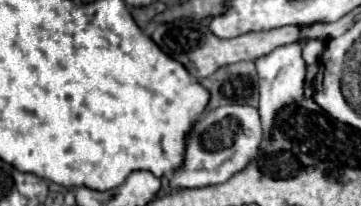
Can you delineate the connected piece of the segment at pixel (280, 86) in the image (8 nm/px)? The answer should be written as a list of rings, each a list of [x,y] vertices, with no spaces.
[[[306,39],[280,45],[278,49],[270,51],[264,57],[258,57],[254,61],[256,71],[258,71],[258,81],[260,81],[260,117],[264,125],[264,137],[270,137],[270,125],[274,123],[274,113],[282,109],[282,105],[290,105],[290,101],[300,101],[304,97],[304,75],[306,75],[306,63],[302,59],[302,45]]]

